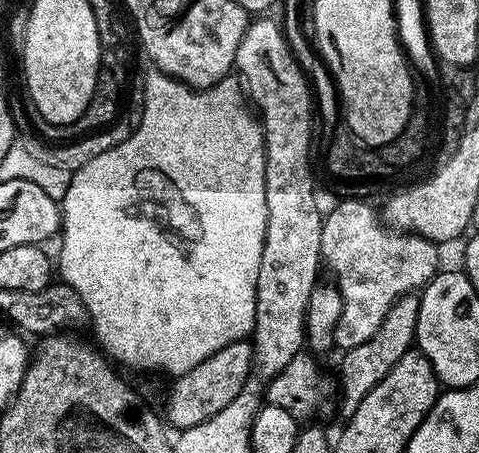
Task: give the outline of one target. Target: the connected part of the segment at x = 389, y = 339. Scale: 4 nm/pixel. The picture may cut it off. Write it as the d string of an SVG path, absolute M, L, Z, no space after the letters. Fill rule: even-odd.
M407 296L401 298L384 316L380 328L372 336L372 340L364 340L364 344L356 344L356 348L345 351L342 357L342 386L340 382L340 402L342 398L343 415L348 416L360 408L360 400L392 372L392 364L400 360L400 356L411 353L415 345L416 324L418 323L418 298Z

